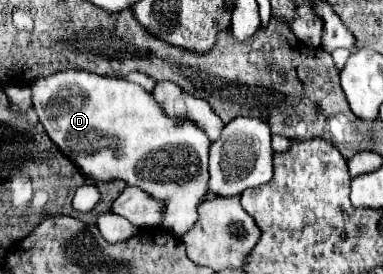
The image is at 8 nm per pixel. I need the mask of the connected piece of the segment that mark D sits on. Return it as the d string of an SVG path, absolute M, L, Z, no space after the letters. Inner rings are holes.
M66 69L52 73L48 77L36 77L30 83L32 105L40 117L50 139L78 165L78 169L100 181L124 179L128 185L136 185L154 199L158 199L162 207L160 227L174 237L186 235L198 221L198 207L206 201L208 195L208 137L194 127L190 121L174 121L168 119L154 97L130 83L126 79L114 79L106 75L94 75L92 71L82 69Z

